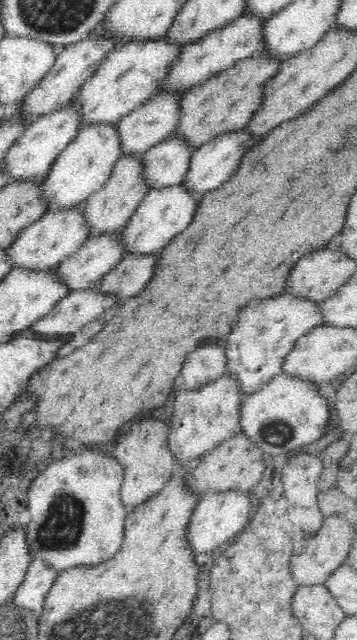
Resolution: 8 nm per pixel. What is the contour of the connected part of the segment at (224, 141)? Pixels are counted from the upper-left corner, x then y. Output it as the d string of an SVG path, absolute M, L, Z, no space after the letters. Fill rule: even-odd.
M241 130L218 136L202 147L195 149L192 151L189 168L187 168L180 186L184 187L187 194L191 194L191 196L203 197L211 190L218 188L225 180L228 180L231 174L234 174L244 151L257 145L258 140L257 137L251 137L247 132Z

